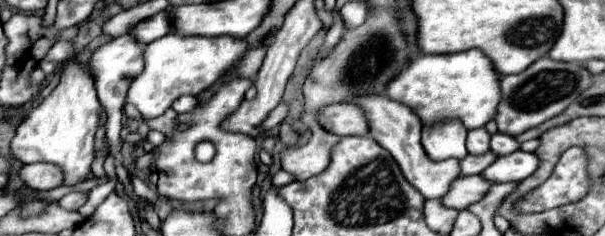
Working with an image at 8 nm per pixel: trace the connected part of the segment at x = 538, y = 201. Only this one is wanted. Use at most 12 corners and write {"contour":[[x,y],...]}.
{"contour":[[567,149],[549,179],[515,201],[523,215],[579,201],[589,189],[583,149]]}

